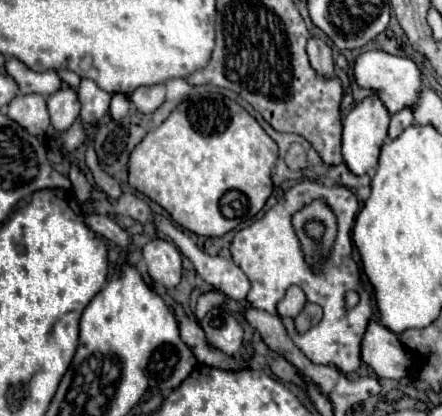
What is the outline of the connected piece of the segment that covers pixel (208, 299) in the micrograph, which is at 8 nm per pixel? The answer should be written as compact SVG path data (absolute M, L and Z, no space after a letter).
M218 290L202 292L202 294L198 296L198 304L196 304L196 316L198 316L198 320L202 320L204 314L206 314L208 310L216 308L216 306L224 308L224 298L226 298L226 296L224 296L222 292L218 292Z

